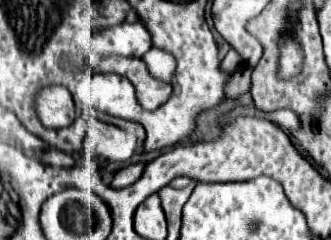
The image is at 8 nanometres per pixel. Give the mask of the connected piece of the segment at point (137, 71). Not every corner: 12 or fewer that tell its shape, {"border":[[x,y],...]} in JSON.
{"border":[[119,59],[115,73],[133,83],[137,103],[159,109],[171,85],[143,59]]}

